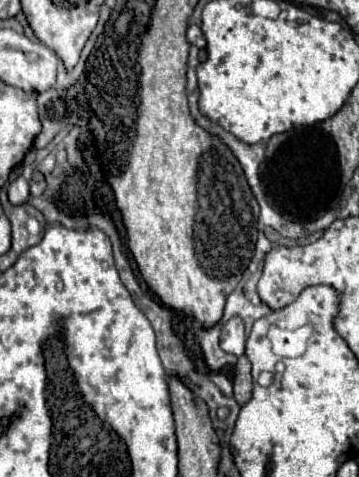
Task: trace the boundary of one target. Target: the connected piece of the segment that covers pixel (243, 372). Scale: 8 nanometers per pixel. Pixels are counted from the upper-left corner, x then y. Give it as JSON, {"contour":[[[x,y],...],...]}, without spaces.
{"contour":[[[243,355],[239,357],[237,365],[235,365],[235,379],[233,379],[233,389],[235,389],[235,401],[245,405],[251,399],[251,389],[253,389],[253,381],[251,381],[251,363],[249,359]]]}

